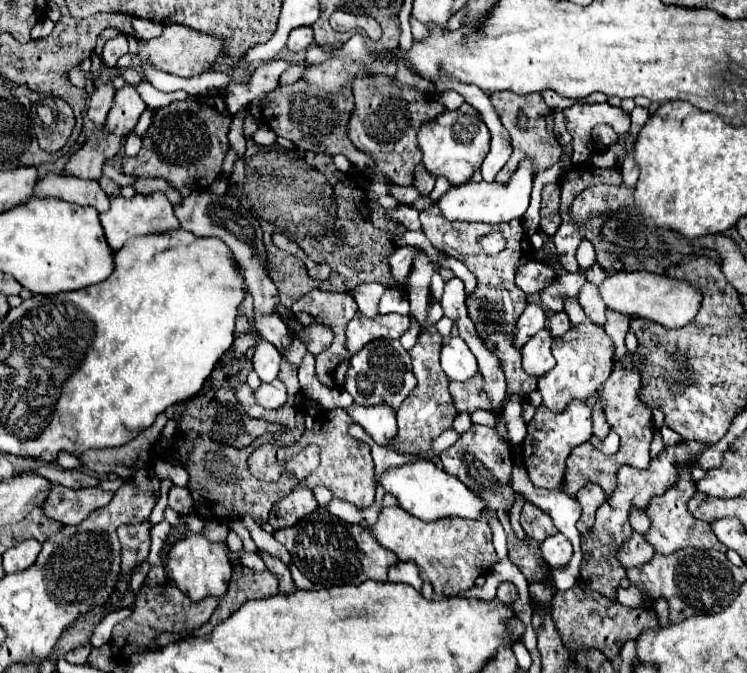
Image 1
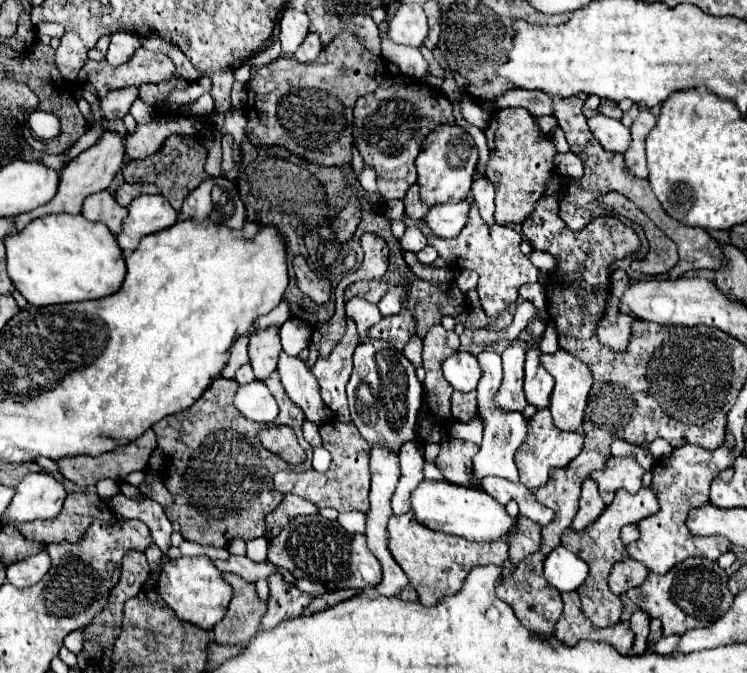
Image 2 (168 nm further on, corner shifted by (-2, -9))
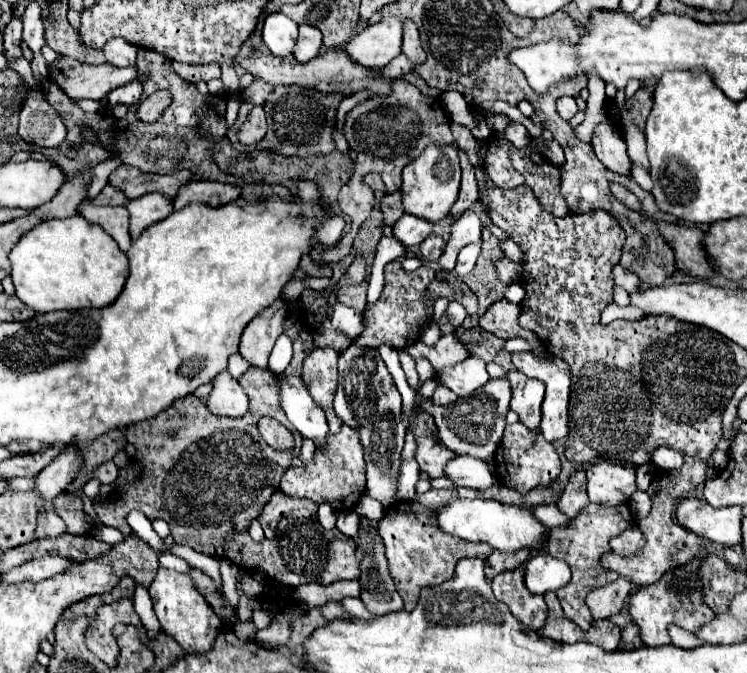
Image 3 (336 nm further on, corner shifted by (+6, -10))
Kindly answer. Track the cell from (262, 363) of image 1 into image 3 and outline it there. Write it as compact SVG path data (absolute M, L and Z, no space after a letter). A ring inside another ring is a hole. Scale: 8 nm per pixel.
M276 300L270 308L262 310L242 334L240 342L240 356L250 362L254 368L266 368L268 356L276 338L282 334L286 318L286 304Z

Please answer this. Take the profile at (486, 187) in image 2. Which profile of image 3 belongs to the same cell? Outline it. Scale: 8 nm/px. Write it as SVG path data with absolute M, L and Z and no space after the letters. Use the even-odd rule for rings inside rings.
M464 212L450 230L450 240L444 248L444 254L438 258L438 264L442 270L452 270L456 264L456 256L460 248L466 244L478 242L482 238L482 214L480 212Z

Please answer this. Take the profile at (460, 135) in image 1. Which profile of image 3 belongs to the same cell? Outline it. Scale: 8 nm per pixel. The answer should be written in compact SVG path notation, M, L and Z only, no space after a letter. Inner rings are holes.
M430 144L426 150L404 166L402 174L402 204L404 212L438 222L448 216L460 190L460 158L456 144Z

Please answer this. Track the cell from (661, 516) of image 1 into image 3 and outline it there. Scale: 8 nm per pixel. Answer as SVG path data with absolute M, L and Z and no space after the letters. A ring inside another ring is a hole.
M684 454L684 464L676 470L668 470L668 472L656 472L652 478L650 488L646 490L650 500L652 500L652 510L648 516L636 520L636 526L640 528L640 532L644 534L646 542L644 548L632 556L618 556L616 552L608 552L602 556L602 566L608 570L616 570L618 574L630 578L636 586L646 586L646 584L654 584L656 580L662 578L662 574L668 568L674 566L682 566L688 560L692 560L698 554L704 554L704 538L688 532L686 528L682 528L676 520L674 520L674 510L678 506L680 500L684 500L688 496L688 492L696 490L698 484L704 484L706 480L710 480L712 476L708 474L710 466L706 460L698 460L692 456Z

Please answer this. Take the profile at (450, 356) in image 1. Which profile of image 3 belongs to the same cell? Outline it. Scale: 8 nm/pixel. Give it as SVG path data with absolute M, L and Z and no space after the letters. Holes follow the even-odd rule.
M468 356L464 362L458 362L450 368L442 368L436 374L438 384L450 388L458 396L470 396L482 384L490 380L486 372L486 362L478 356Z

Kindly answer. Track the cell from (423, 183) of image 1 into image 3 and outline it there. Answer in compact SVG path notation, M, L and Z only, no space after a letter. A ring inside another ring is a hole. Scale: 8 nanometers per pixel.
M396 192L396 194L386 194L382 198L382 212L384 212L384 224L392 226L398 222L398 218L404 214L404 208L402 208L402 194Z

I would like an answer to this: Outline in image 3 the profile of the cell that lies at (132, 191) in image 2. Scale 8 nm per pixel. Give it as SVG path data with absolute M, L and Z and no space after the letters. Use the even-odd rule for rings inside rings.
M106 184L106 186L102 188L102 192L100 192L92 202L94 202L94 204L100 204L100 206L104 206L104 204L108 204L108 206L124 206L124 204L128 202L128 198L126 198L124 192L120 192L118 188Z

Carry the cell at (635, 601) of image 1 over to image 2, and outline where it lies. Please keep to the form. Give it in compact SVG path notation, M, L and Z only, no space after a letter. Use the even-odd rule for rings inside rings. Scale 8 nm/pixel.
M636 611L630 619L630 627L634 631L634 645L632 655L642 655L646 651L646 637L648 637L648 623L650 617L644 611Z

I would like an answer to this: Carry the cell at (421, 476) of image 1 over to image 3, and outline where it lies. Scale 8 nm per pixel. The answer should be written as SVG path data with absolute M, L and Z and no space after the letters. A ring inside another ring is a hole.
M454 496L452 500L448 500L442 508L434 512L434 518L438 522L438 528L442 528L442 532L458 536L468 542L486 542L494 550L500 550L500 552L516 552L518 548L534 548L546 536L546 528L538 524L538 520L534 520L534 514L530 510L522 510L516 506L508 506L496 500L484 500L484 498L470 500L470 498Z

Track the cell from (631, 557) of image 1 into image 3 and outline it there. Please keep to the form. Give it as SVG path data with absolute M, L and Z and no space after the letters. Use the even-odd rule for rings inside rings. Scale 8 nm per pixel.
M620 576L618 580L606 584L604 588L594 588L586 596L586 604L590 606L594 618L610 618L620 612L620 608L626 604L626 598L632 592L632 582L626 576Z

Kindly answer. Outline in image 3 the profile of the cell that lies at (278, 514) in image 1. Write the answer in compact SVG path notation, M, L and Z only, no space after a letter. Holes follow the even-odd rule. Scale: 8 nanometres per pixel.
M276 490L272 500L264 506L262 514L258 516L266 538L274 538L274 530L276 524L282 518L298 518L298 516L312 516L316 514L318 504L310 502L310 500L302 500L302 498L292 498L286 496L282 490Z

